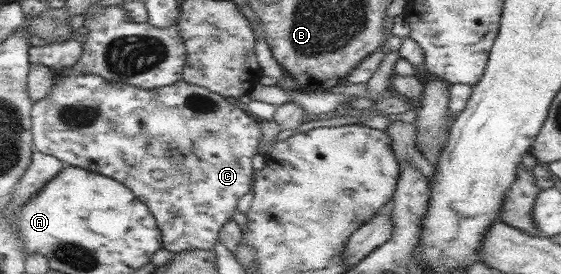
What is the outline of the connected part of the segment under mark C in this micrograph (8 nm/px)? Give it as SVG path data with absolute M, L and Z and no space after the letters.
M71 71L71 75L65 75L65 77L54 81L48 97L34 102L30 117L32 121L32 141L35 150L51 154L66 165L73 165L93 173L99 173L126 185L135 193L135 197L139 201L143 201L149 207L149 211L153 213L161 233L162 248L167 251L177 253L191 249L214 250L214 244L218 240L221 227L232 219L233 212L237 210L239 198L252 189L254 175L252 159L257 149L259 149L261 120L251 115L241 104L232 105L219 93L215 93L201 85L187 83L183 79L159 89L139 89L135 85L109 83L101 75L95 75L95 73Z

